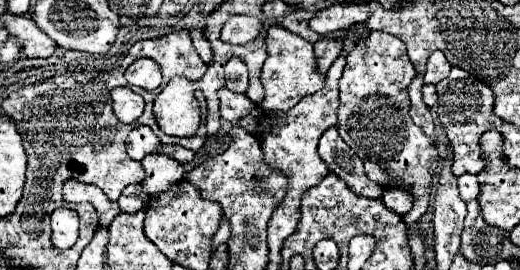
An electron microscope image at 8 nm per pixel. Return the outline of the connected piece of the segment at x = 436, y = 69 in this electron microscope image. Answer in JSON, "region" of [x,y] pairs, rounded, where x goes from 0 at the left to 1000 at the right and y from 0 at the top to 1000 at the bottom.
{"region":[[[848,185],[833,193],[821,222],[821,259],[817,259],[817,304],[829,304],[829,311],[840,311],[848,304],[852,289],[860,289],[867,259],[867,237],[860,230],[856,200]]]}

